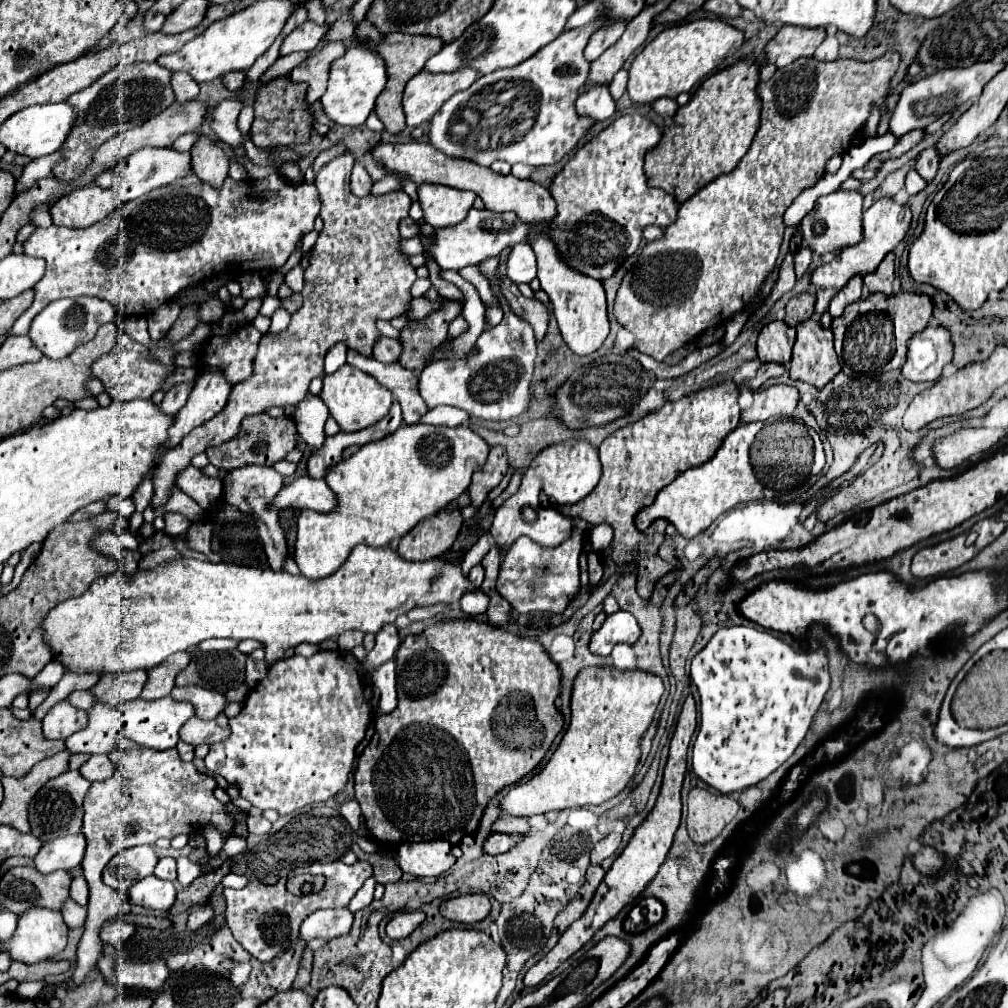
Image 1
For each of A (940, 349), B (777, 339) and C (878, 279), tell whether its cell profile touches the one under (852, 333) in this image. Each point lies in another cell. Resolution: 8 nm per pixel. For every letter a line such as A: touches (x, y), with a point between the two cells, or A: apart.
A: touches (909, 339)
B: apart
C: touches (882, 293)

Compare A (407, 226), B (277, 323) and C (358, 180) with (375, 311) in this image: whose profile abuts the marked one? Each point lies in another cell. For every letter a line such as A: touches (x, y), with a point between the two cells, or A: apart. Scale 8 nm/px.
A: touches (399, 227)
B: touches (281, 329)
C: touches (350, 185)

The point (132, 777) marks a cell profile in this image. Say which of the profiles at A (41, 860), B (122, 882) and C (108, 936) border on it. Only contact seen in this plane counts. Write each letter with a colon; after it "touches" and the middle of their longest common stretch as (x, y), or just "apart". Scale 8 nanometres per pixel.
A: touches (85, 848)
B: touches (112, 858)
C: touches (102, 928)

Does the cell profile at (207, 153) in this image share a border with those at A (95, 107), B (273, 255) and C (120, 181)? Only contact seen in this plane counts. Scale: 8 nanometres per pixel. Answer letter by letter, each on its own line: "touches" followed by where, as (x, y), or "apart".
A: apart
B: touches (208, 183)
C: touches (191, 161)

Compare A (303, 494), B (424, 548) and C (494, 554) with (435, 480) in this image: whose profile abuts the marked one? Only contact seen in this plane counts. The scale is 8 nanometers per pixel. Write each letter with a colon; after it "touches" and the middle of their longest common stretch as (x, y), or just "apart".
A: touches (336, 497)
B: touches (419, 523)
C: apart

